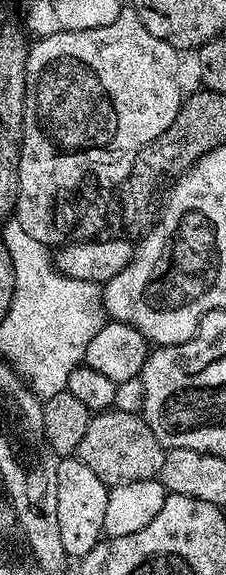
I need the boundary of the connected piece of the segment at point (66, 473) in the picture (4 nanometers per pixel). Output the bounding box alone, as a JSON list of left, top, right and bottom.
[57,458,109,558]

